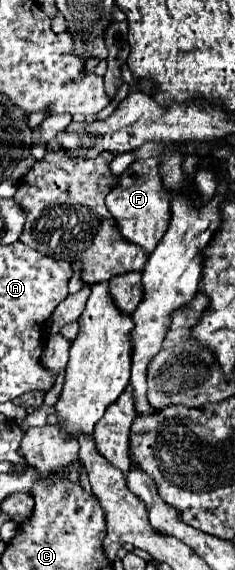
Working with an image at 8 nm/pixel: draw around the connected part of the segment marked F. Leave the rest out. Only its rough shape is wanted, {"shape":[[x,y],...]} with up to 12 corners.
{"shape":[[135,160],[105,204],[151,254],[171,220],[159,160]]}

